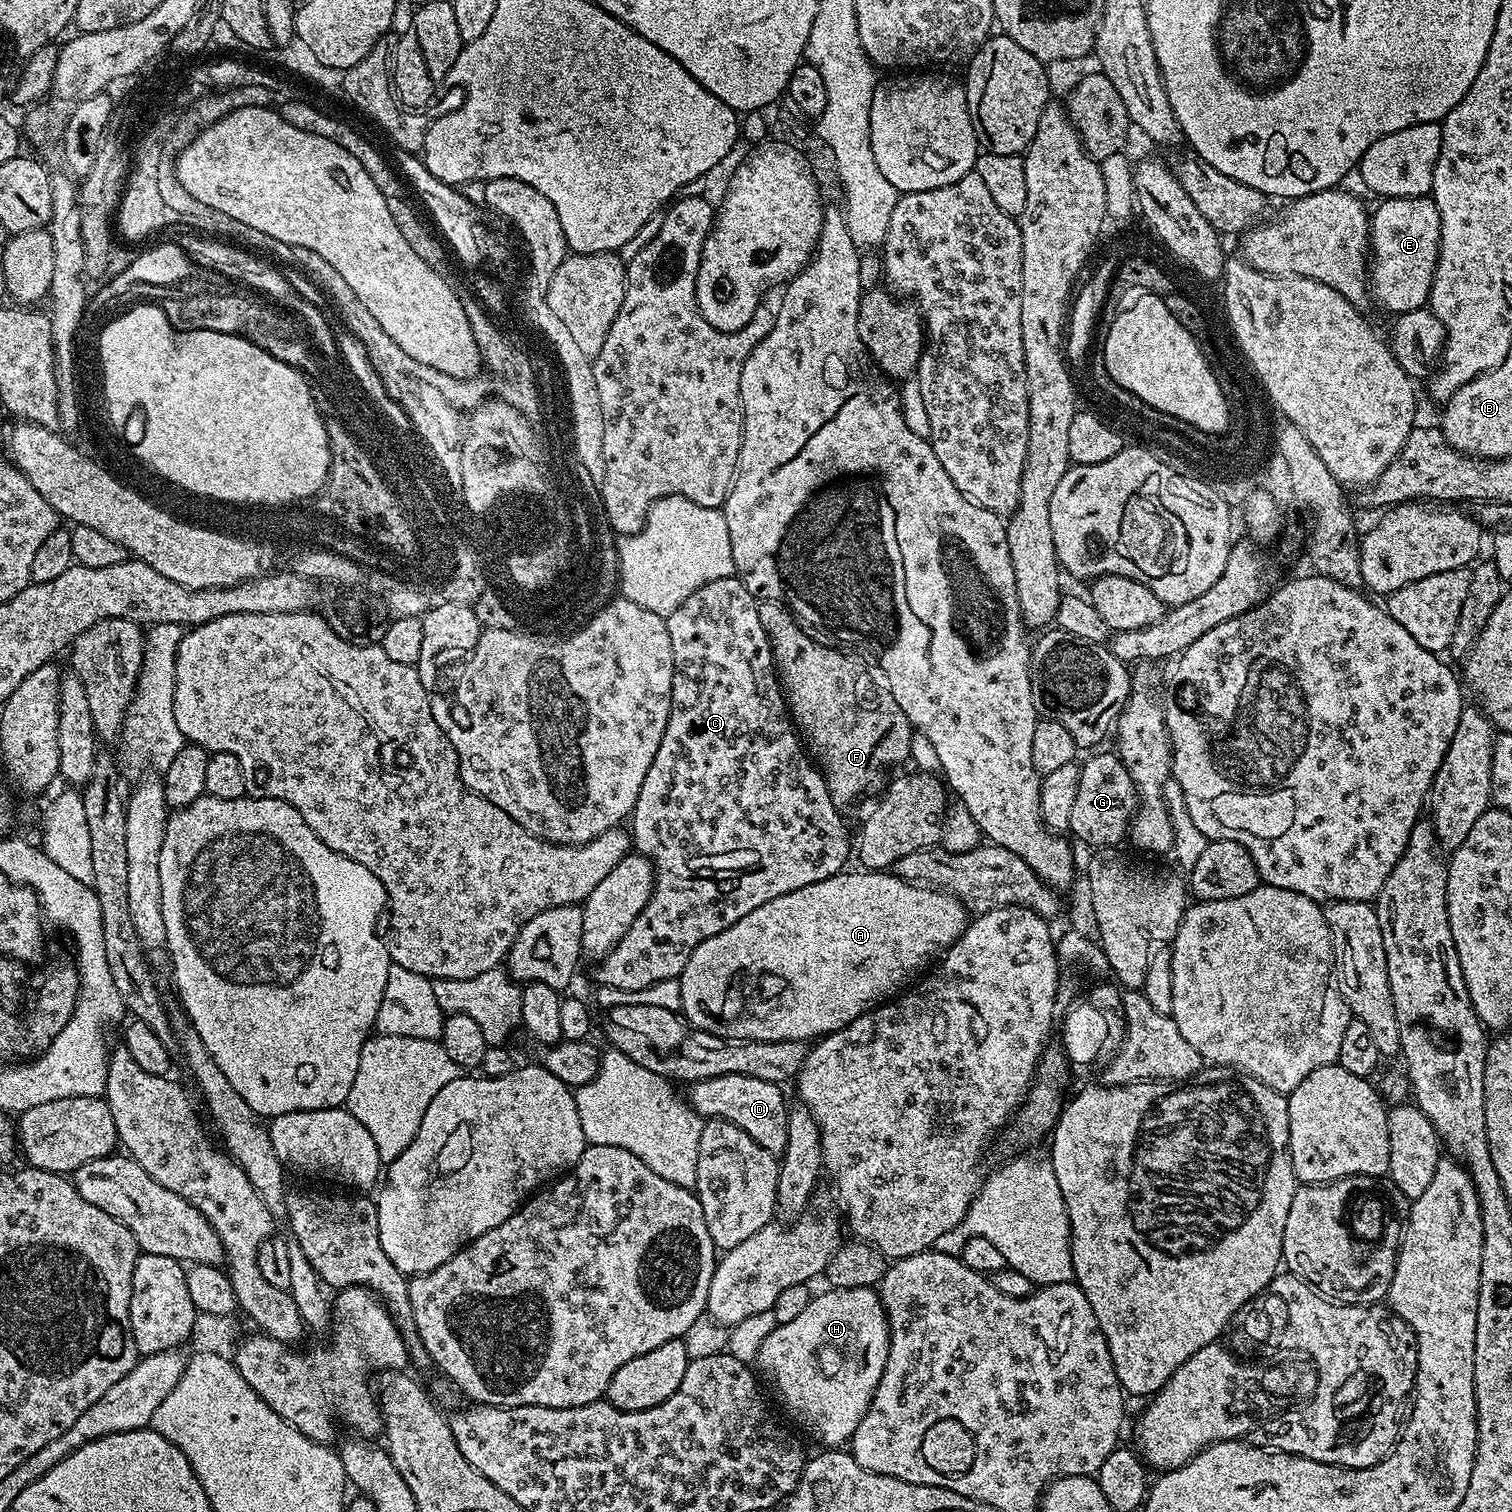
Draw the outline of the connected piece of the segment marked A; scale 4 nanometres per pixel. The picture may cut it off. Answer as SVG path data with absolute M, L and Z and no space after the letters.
M845 870L837 876L822 878L822 882L814 882L810 886L802 886L798 890L790 890L790 894L782 894L784 899L784 920L752 920L756 916L756 910L750 910L746 918L738 918L734 926L714 934L714 938L706 938L690 954L686 966L678 977L681 986L681 1004L683 1015L689 1024L712 1032L716 1036L722 1036L725 1040L742 1040L742 1020L750 1020L750 998L752 996L776 996L782 990L786 976L796 976L796 1040L812 1042L830 1032L836 1032L844 1028L851 1020L856 1020L864 1012L870 1012L873 1008L891 1001L905 987L904 975L907 972L916 972L924 968L932 960L932 952L943 953L951 948L952 943L964 933L970 923L970 913L960 899L951 892L939 888L912 884L908 880L898 878L888 870L859 870L851 872Z

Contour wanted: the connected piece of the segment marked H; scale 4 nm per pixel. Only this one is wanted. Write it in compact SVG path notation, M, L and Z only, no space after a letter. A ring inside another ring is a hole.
M828 1288L821 1296L813 1295L798 1318L777 1324L770 1338L762 1342L755 1367L763 1383L768 1383L776 1391L785 1410L796 1416L797 1422L820 1446L844 1446L851 1441L854 1430L858 1430L858 1422L862 1422L870 1406L874 1390L882 1378L882 1370L886 1370L889 1350L888 1316L879 1291L876 1288Z

